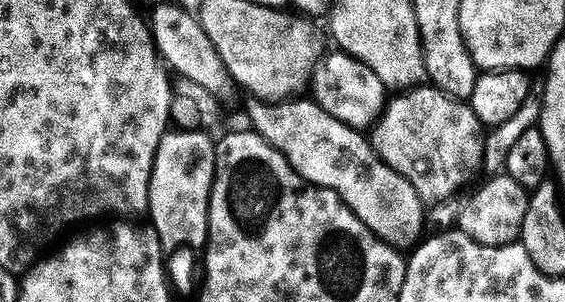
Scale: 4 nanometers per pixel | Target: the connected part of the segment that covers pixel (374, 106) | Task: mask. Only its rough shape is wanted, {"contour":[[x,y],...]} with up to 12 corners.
{"contour":[[340,49],[314,72],[312,98],[348,127],[372,128],[387,89]]}

